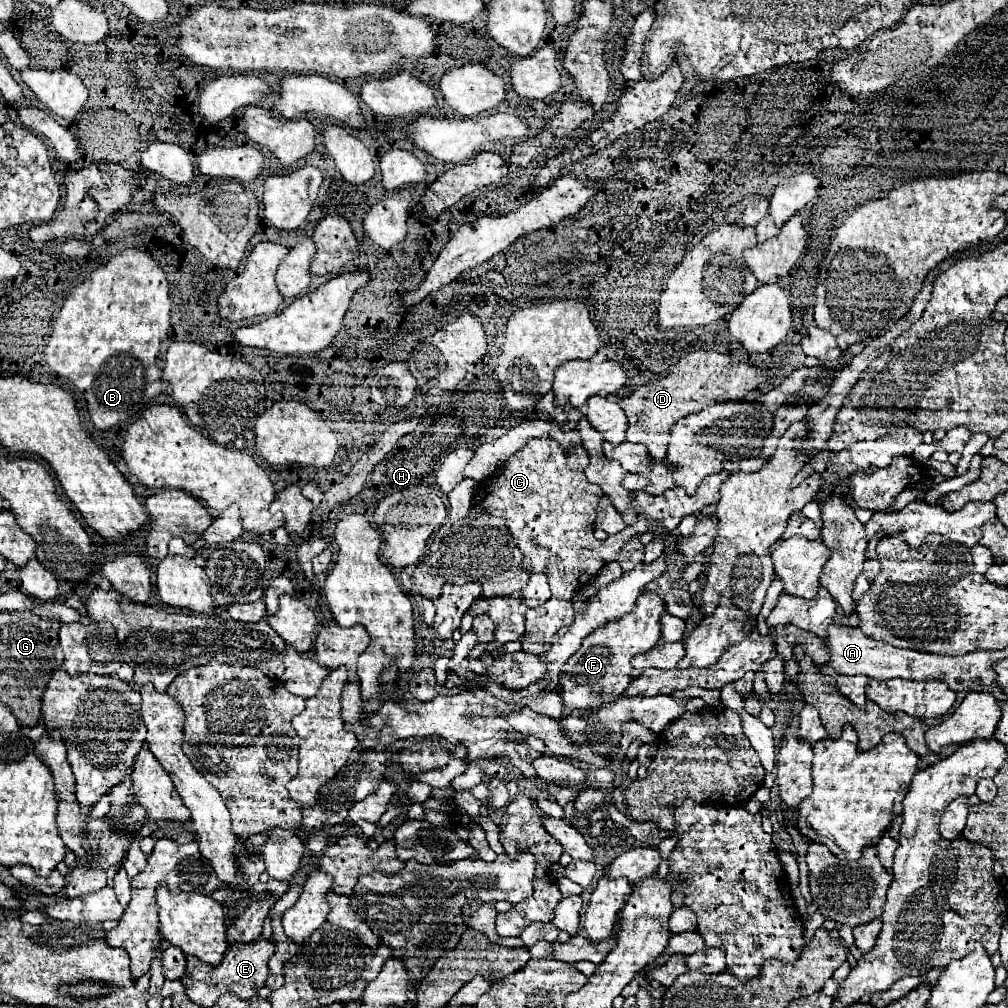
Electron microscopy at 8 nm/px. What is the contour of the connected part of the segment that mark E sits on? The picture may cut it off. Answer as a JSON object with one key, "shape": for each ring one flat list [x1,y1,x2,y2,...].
{"shape":[[256,939,248,947,232,945,218,967,206,967,206,963,198,963,198,959,186,957,186,973,180,981,186,987,188,999,198,1005,214,1005,224,993,234,993,240,999,250,999,252,995,258,993,260,987,264,987,264,981,268,977,266,961,272,957,272,953,274,953,274,943]]}

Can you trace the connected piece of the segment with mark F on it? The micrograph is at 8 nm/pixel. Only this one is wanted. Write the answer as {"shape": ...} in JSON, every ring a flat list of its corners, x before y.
{"shape":[[644,593,638,597,636,607,626,613,622,619,610,623,610,627,604,627,602,631,594,631,588,637,584,637,580,649,562,665,560,673,560,685,558,691,564,701,564,715,568,717,572,709,580,713,592,713,598,709,600,693,620,697,628,685,630,685,630,659,638,653,650,651,656,641,660,639,660,615,664,613,662,599,654,593]]}

